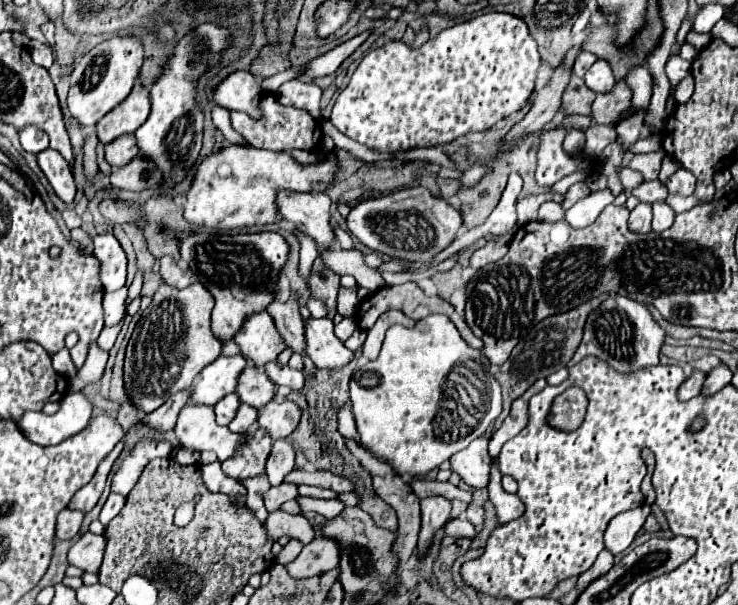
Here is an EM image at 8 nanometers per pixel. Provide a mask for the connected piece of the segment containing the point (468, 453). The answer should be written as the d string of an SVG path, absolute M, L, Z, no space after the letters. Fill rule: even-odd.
M487 438L473 440L465 450L451 456L451 470L473 488L485 488L489 484L491 456L487 452Z

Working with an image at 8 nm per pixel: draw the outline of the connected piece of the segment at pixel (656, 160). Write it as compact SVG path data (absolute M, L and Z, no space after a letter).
M657 150L651 153L637 154L629 162L629 168L639 170L645 180L658 179L663 158L666 156L665 150Z

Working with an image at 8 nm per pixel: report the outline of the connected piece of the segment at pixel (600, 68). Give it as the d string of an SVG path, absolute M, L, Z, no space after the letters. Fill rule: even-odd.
M597 60L589 68L589 72L583 76L583 82L595 94L605 94L605 92L609 92L615 86L611 68L609 68L609 64L605 60Z

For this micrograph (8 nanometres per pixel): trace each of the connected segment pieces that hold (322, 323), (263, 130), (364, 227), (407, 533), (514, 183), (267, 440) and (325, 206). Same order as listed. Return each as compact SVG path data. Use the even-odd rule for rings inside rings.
M329 318L305 320L305 354L317 368L341 368L353 358L353 352L335 336Z
M267 94L261 100L261 110L263 110L263 118L261 120L251 120L243 112L231 112L231 124L233 124L233 128L251 146L285 152L291 152L291 150L295 149L315 150L317 148L317 144L321 140L321 128L319 128L317 120L311 118L309 112L297 110L297 108L291 108L291 106L281 106L275 100L275 96L267 96Z
M423 186L401 188L385 196L361 200L351 208L347 216L347 228L361 244L405 262L431 260L453 242L461 224L461 212L449 206L447 200L433 196Z
M347 440L347 448L355 454L355 458L359 458L359 462L371 472L373 476L373 488L377 492L379 498L383 498L389 506L395 508L397 516L399 516L399 530L397 530L397 540L395 540L395 554L399 554L399 566L407 562L407 558L413 554L415 546L417 546L417 534L421 528L421 512L419 512L419 498L413 494L411 486L393 472L393 468L381 460L377 460L375 456L371 456L369 452L365 452L361 446L357 446L353 440Z
M511 174L511 176L509 176L509 182L507 182L507 188L505 188L505 192L503 192L497 208L491 212L489 220L487 220L485 224L473 228L473 230L467 230L467 232L463 234L463 242L459 240L459 244L469 246L469 244L473 244L477 238L483 238L483 236L487 236L487 234L503 234L503 232L509 232L509 230L517 224L515 204L517 204L521 186L523 186L521 176Z
M255 428L247 434L243 444L237 446L235 454L227 458L221 466L223 472L235 480L253 478L265 470L267 454L271 452L271 436L263 428Z
M325 192L279 196L281 216L293 222L297 230L311 236L319 246L319 250L329 250L335 240L329 208L331 208L331 198Z

